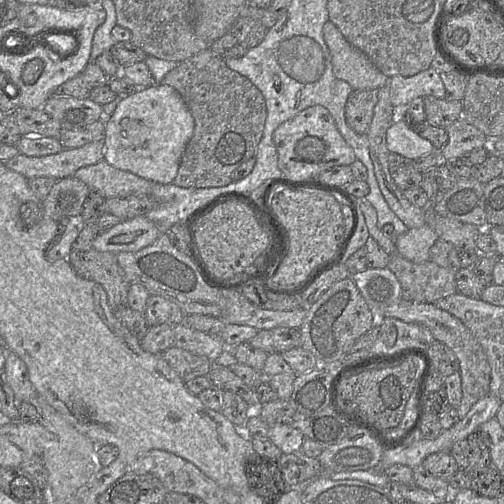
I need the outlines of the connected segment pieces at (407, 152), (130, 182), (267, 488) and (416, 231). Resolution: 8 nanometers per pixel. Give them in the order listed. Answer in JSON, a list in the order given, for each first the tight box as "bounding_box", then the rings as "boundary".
[{"bounding_box":[386,117,435,160],"boundary":[[[398,117],[387,130],[386,143],[389,152],[399,154],[407,160],[415,160],[435,150],[429,140],[410,130]]]},{"bounding_box":[72,160,153,199],"boundary":[[[105,160],[78,169],[72,176],[85,183],[105,199],[113,197],[150,195],[153,181],[131,172],[117,169]]]},{"bounding_box":[245,455,285,502],"boundary":[[[252,455],[245,468],[249,488],[261,498],[272,502],[284,493],[285,482],[277,461],[267,457]]]},{"bounding_box":[395,224,438,263],"boundary":[[[427,224],[418,228],[409,228],[395,239],[396,251],[399,255],[413,263],[429,260],[429,251],[438,240],[437,234]]]}]

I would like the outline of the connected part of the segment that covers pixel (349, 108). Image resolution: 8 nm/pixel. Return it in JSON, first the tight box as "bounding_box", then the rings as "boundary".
{"bounding_box":[345,89,378,135],"boundary":[[[376,89],[351,92],[345,105],[345,119],[354,132],[367,135],[377,102],[378,90]]]}

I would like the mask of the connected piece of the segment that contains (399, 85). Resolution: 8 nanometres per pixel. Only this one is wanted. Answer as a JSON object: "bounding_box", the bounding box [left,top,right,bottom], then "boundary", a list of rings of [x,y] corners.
{"bounding_box":[389,67,446,107],"boundary":[[[432,67],[413,76],[389,78],[390,101],[393,107],[404,107],[418,97],[446,98],[446,90],[440,74]]]}

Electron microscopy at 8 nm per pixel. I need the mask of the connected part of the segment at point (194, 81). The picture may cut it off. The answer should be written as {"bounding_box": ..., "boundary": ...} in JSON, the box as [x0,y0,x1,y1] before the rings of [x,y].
{"bounding_box":[162,49,266,188],"boundary":[[[210,49],[179,62],[164,76],[162,84],[171,86],[180,94],[194,120],[193,136],[185,148],[173,184],[182,188],[212,188],[232,183],[233,172],[250,158],[256,157],[266,121],[262,94],[248,78],[229,69],[223,56]]]}

